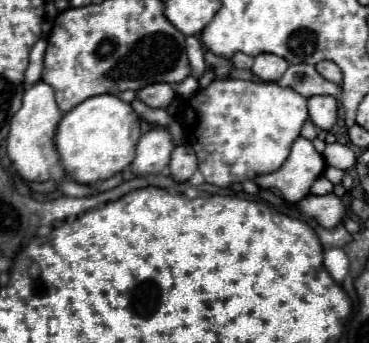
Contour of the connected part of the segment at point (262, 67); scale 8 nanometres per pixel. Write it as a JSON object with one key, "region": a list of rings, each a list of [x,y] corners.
{"region":[[[261,53],[255,57],[255,63],[251,71],[261,79],[261,81],[279,81],[285,73],[289,63],[273,53]]]}

